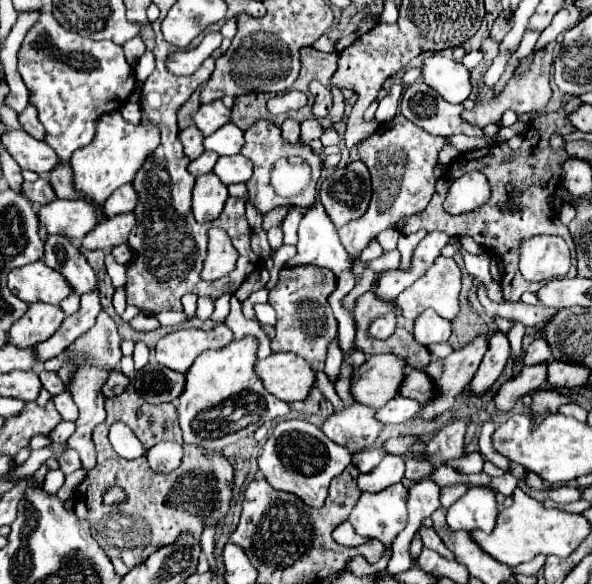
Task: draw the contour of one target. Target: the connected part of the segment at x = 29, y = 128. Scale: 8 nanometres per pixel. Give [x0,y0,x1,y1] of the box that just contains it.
[18,105,44,139]

